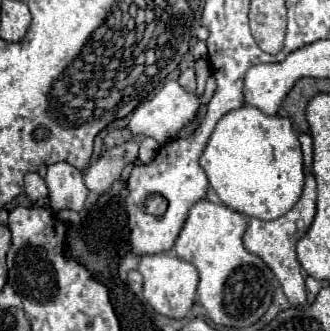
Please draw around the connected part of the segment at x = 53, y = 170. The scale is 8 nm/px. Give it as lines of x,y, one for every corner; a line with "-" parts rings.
55,163
47,167
45,183
49,189
49,203
53,211
73,209
81,211
85,207
85,199
89,195
83,175
69,163

